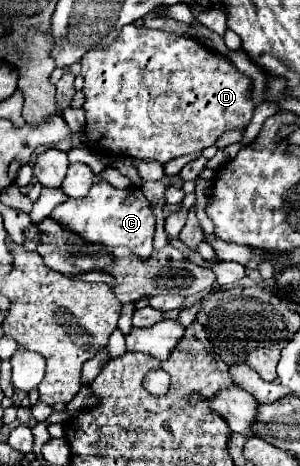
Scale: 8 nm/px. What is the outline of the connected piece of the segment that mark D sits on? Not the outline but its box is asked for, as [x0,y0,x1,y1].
[81,24,253,162]

